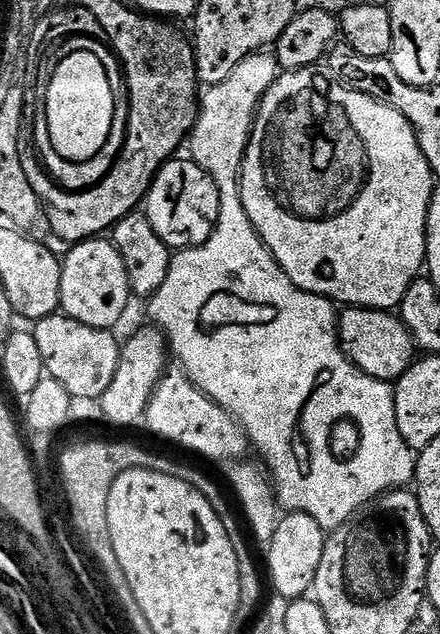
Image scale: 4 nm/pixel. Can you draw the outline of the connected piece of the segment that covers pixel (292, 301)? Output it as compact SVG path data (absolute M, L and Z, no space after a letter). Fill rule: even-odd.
M266 50L253 52L229 69L219 84L209 85L201 93L198 121L188 141L188 156L216 182L220 194L218 224L208 242L171 255L164 286L148 300L149 323L164 333L169 351L173 359L175 356L179 360L175 361L186 377L242 427L253 451L262 455L261 463L268 469L277 507L287 513L308 514L323 530L333 530L377 496L393 489L405 489L414 478L416 452L400 438L400 426L396 426L394 384L364 374L342 353L338 341L340 312L334 301L295 286L266 249L248 218L248 210L244 210L241 179L246 147L250 144L254 119L258 117L258 105L279 75L274 54ZM338 416L354 416L362 424L362 452L350 464L334 464L330 452L326 452L326 432L330 432L330 423L338 420Z

